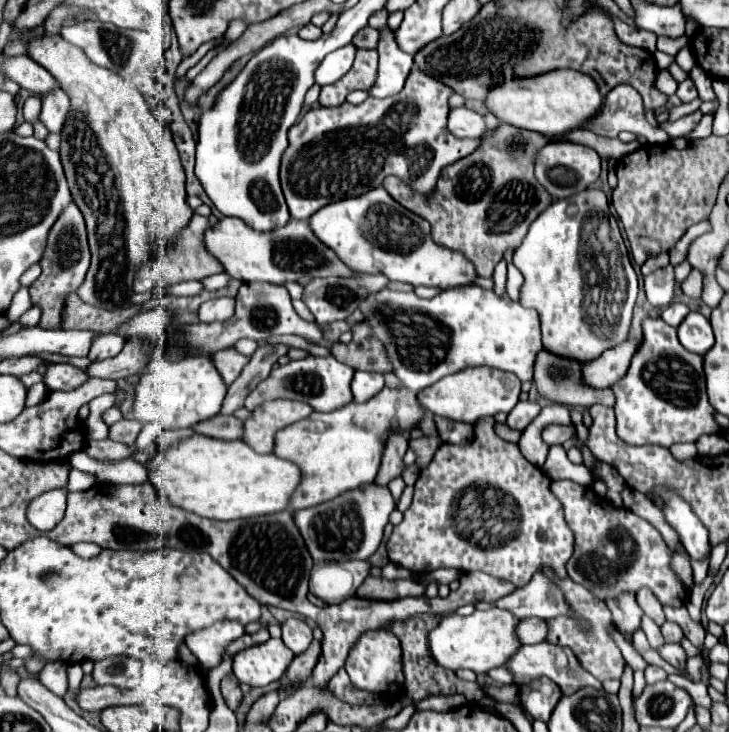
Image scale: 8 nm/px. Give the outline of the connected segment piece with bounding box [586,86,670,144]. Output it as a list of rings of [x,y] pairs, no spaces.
[[[618,86],[606,94],[606,102],[602,106],[602,114],[594,118],[594,122],[586,124],[598,136],[616,138],[622,130],[634,132],[636,136],[644,136],[648,144],[668,144],[670,136],[652,128],[646,120],[646,110],[642,106],[642,96],[632,86]]]

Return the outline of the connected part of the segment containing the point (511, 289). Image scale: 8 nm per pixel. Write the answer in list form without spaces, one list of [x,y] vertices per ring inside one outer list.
[[[508,264],[508,286],[506,286],[506,288],[508,288],[508,296],[510,296],[514,302],[520,300],[522,282],[524,282],[524,278],[522,278],[520,270],[518,270],[514,264]]]

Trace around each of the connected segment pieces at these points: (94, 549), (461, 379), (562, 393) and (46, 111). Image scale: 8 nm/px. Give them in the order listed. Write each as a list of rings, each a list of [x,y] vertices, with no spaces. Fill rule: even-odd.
[[[86,542],[74,544],[74,546],[70,546],[70,550],[72,550],[74,554],[78,554],[78,556],[84,556],[84,558],[96,556],[96,554],[100,552],[100,548],[98,548],[98,546],[94,546],[94,544],[86,544]]]
[[[468,368],[458,374],[446,376],[434,386],[426,388],[420,394],[420,402],[424,404],[428,412],[436,416],[472,424],[484,416],[494,416],[500,412],[508,414],[516,406],[519,396],[520,380],[515,374],[494,368]],[[468,376],[470,376],[470,382],[468,382]]]
[[[540,350],[536,356],[536,364],[534,364],[534,378],[532,382],[538,388],[538,394],[542,398],[548,398],[552,402],[558,404],[566,404],[566,406],[582,406],[582,408],[590,408],[594,404],[604,404],[604,406],[614,406],[614,394],[610,388],[592,388],[586,386],[584,378],[582,378],[582,364],[580,360],[574,358],[564,358],[558,354],[552,354],[548,350]]]
[[[54,90],[46,96],[42,96],[40,120],[50,132],[56,132],[56,134],[62,132],[68,112],[70,112],[70,98],[62,90]]]

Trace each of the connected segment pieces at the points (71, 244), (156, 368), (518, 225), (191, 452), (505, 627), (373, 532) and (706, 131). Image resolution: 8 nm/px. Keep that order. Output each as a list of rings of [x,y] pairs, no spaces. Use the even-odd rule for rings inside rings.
[[[74,202],[60,214],[56,224],[52,226],[50,236],[48,236],[48,246],[46,246],[46,252],[44,252],[40,264],[42,264],[42,274],[30,286],[32,306],[38,306],[42,310],[42,318],[40,318],[42,328],[60,328],[60,324],[64,322],[62,310],[66,306],[66,298],[70,292],[78,290],[78,286],[84,282],[84,276],[90,266],[86,226],[84,226],[84,218]]]
[[[156,350],[154,360],[140,372],[140,382],[134,392],[134,418],[138,422],[158,422],[164,430],[194,428],[198,422],[208,420],[220,412],[226,396],[226,384],[212,366],[210,358],[186,358],[170,364]]]
[[[502,124],[492,136],[484,136],[480,148],[470,156],[446,166],[434,192],[418,194],[400,178],[386,178],[382,186],[410,212],[422,216],[432,226],[432,240],[444,248],[462,252],[476,268],[478,276],[490,278],[494,266],[508,248],[518,248],[528,226],[550,206],[552,196],[534,178],[534,154],[550,138]]]
[[[194,434],[166,450],[156,452],[148,462],[148,470],[150,482],[156,486],[160,498],[212,520],[238,520],[282,512],[290,506],[290,498],[302,480],[300,468],[290,460],[278,458],[276,454],[258,454],[242,440],[220,440],[204,434]]]
[[[490,608],[488,612],[474,612],[470,616],[460,616],[460,614],[450,614],[450,616],[444,616],[442,622],[430,630],[428,634],[428,650],[430,650],[430,656],[434,660],[436,666],[442,666],[442,668],[448,668],[448,670],[460,670],[460,668],[468,668],[468,670],[474,670],[476,674],[486,674],[490,668],[496,668],[496,666],[502,666],[518,648],[520,648],[520,642],[516,640],[516,630],[518,626],[518,618],[512,616],[508,610],[500,610],[500,608]]]
[[[366,484],[330,502],[296,510],[294,524],[298,526],[314,562],[368,560],[382,542],[382,532],[384,526],[388,524],[388,516],[392,510],[394,510],[394,500],[390,496],[390,490],[376,484]]]
[[[706,114],[706,116],[700,120],[700,124],[696,126],[696,130],[694,130],[690,136],[686,136],[686,138],[688,138],[688,140],[694,140],[694,138],[710,136],[710,134],[712,134],[712,116]]]

